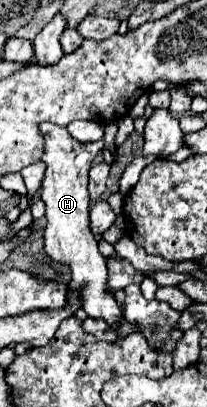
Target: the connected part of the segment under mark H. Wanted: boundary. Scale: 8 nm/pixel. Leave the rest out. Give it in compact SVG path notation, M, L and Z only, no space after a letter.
M117 122L105 125L103 138L86 145L72 139L64 127L58 127L54 123L42 123L40 129L46 139L44 155L42 155L42 161L46 163L46 177L42 181L42 195L40 195L42 201L46 203L46 219L48 219L48 225L44 229L44 251L52 261L66 265L70 269L68 289L70 291L80 289L78 297L88 317L104 319L108 323L108 329L118 331L124 317L124 303L118 303L114 299L114 293L108 289L106 259L100 255L98 241L94 239L88 225L88 209L90 209L88 169L94 157L105 147L112 153L115 152Z

